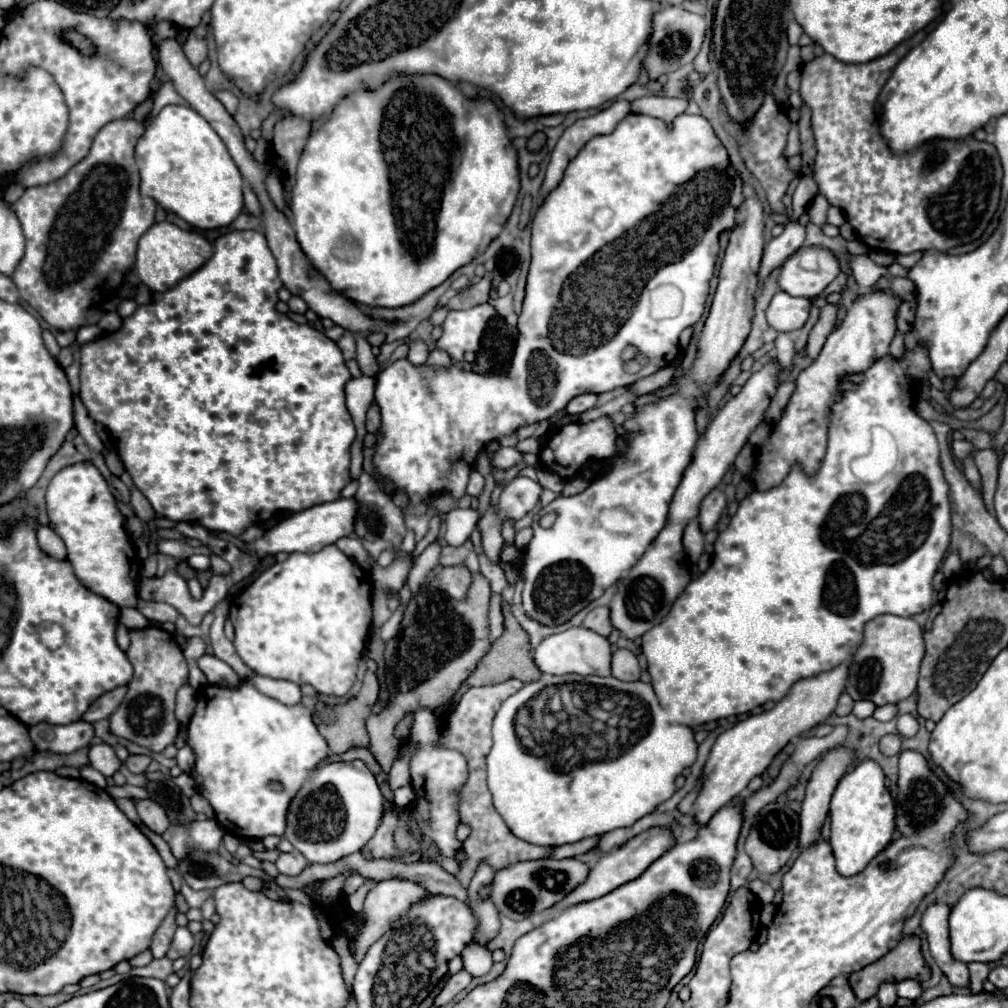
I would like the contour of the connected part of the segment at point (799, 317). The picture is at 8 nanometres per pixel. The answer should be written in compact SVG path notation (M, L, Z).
M777 292L767 308L767 322L777 332L791 332L799 330L809 318L811 300L809 298L795 298L787 292Z

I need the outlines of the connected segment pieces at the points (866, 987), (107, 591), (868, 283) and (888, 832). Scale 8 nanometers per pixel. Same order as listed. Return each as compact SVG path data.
M903 936L899 944L883 958L879 958L875 964L869 964L863 970L853 972L849 976L849 984L855 996L863 1002L875 996L879 984L883 982L901 982L905 978L915 978L923 982L929 976L931 970L927 968L921 952L921 938Z
M91 462L67 466L55 474L47 488L47 514L67 546L67 560L81 584L119 608L135 608L139 602L139 558L123 528L123 516L115 506L115 498Z
M851 256L849 266L851 266L853 278L855 278L855 282L859 284L861 292L869 292L871 286L873 286L879 278L887 276L887 268L875 264L869 256Z
M861 760L847 772L831 798L831 848L841 876L859 874L893 838L895 806L885 786L885 774L875 760Z

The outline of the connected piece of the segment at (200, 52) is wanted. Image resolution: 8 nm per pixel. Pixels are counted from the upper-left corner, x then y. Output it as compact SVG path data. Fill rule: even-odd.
M201 24L193 30L189 30L189 38L183 44L183 52L195 68L207 58L207 26Z

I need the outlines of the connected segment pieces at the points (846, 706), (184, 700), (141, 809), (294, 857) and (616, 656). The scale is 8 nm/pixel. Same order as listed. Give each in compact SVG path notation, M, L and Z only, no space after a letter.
M843 692L841 698L839 698L839 704L837 704L837 708L835 708L835 714L837 714L837 716L847 716L847 714L851 714L853 704L855 704L855 702L851 700L851 696L847 696L847 692Z
M187 684L177 692L177 706L175 706L175 718L179 720L181 728L189 724L193 710L195 710L195 690Z
M151 798L135 800L135 808L137 808L137 814L143 820L143 824L147 828L151 828L153 832L163 834L169 828L167 814L163 812L163 808L159 808L159 804L155 800L151 800Z
M291 852L291 854L281 854L275 862L279 874L285 874L285 876L299 876L303 872L303 868L307 866L309 862L303 858L303 854L299 852Z
M631 650L613 652L613 676L623 682L635 682L641 676L637 656Z

